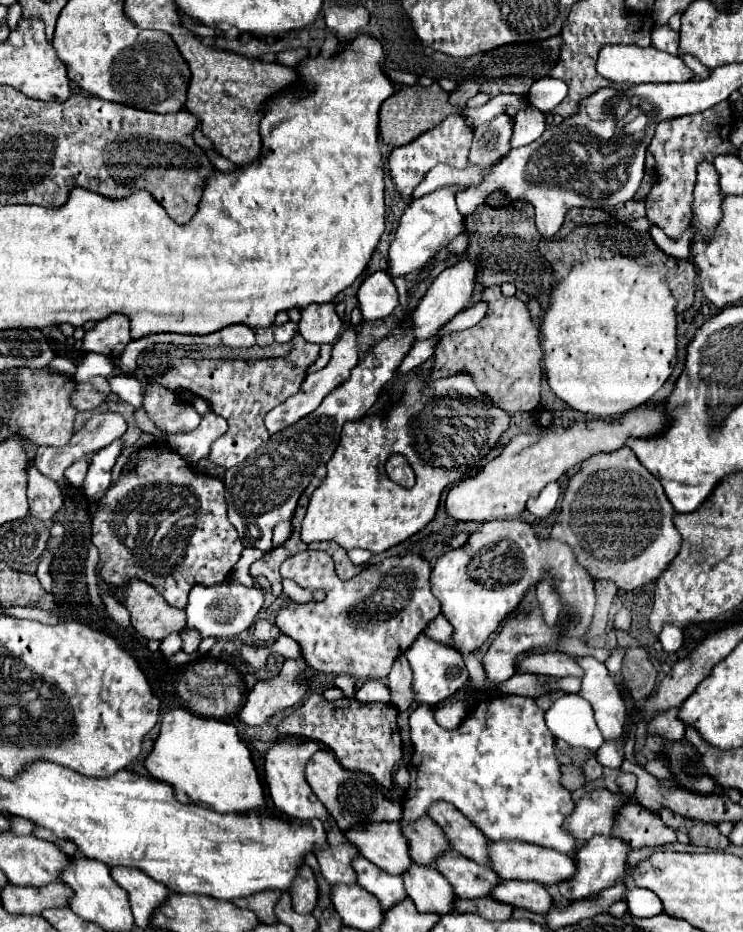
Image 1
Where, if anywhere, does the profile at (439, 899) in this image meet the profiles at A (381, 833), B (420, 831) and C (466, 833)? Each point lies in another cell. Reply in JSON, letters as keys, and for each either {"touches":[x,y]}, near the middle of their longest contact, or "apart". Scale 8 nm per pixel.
{"A":{"touches":[407,869]},"B":{"touches":[423,864]},"C":"apart"}

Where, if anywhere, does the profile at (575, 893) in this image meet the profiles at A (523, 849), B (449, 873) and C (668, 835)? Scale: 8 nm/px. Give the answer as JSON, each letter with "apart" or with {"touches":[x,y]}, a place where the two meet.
{"A":{"touches":[572,875]},"B":"apart","C":{"touches":[620,840]}}

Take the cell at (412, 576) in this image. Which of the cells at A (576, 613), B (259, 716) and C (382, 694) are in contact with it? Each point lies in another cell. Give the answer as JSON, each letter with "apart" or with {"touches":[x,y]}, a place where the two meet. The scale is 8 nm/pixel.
{"A":{"touches":[432,592]},"B":{"touches":[305,662]},"C":{"touches":[375,678]}}

